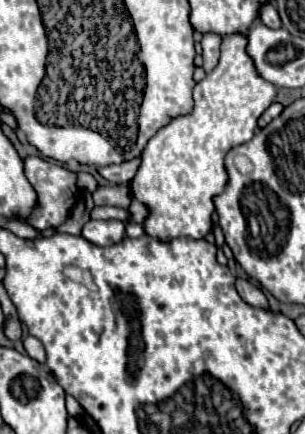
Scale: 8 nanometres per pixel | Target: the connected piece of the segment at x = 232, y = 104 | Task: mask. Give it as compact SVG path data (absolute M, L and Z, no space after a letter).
M233 32L223 36L221 42L221 58L213 72L209 72L193 90L193 112L185 116L173 118L167 126L163 126L145 146L141 154L141 168L131 182L133 196L149 206L149 216L143 222L145 232L155 238L203 238L211 232L211 216L215 212L213 198L225 190L227 170L225 170L225 154L249 142L255 134L259 116L275 102L277 88L259 76L253 58L247 54L247 36Z

